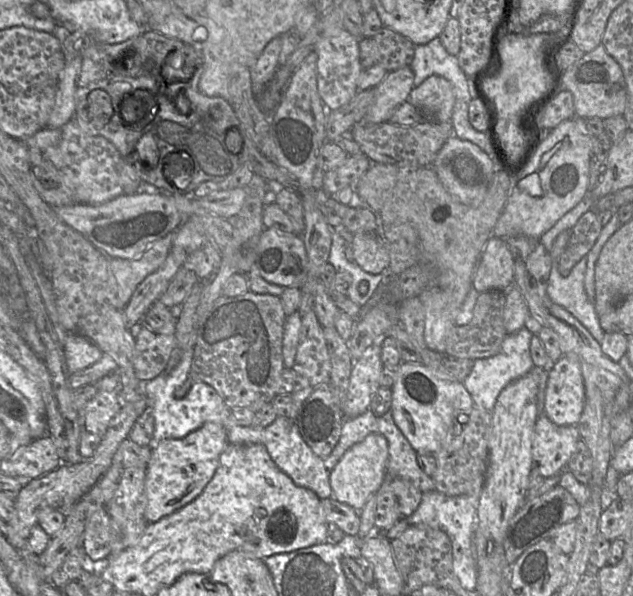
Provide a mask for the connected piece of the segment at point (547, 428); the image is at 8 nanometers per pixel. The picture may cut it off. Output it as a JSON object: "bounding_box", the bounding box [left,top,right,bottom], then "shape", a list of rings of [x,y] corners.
{"bounding_box":[532,412,580,478],"shape":[[[540,412],[534,427],[532,461],[544,478],[560,475],[576,449],[580,435],[577,425],[558,426]]]}

